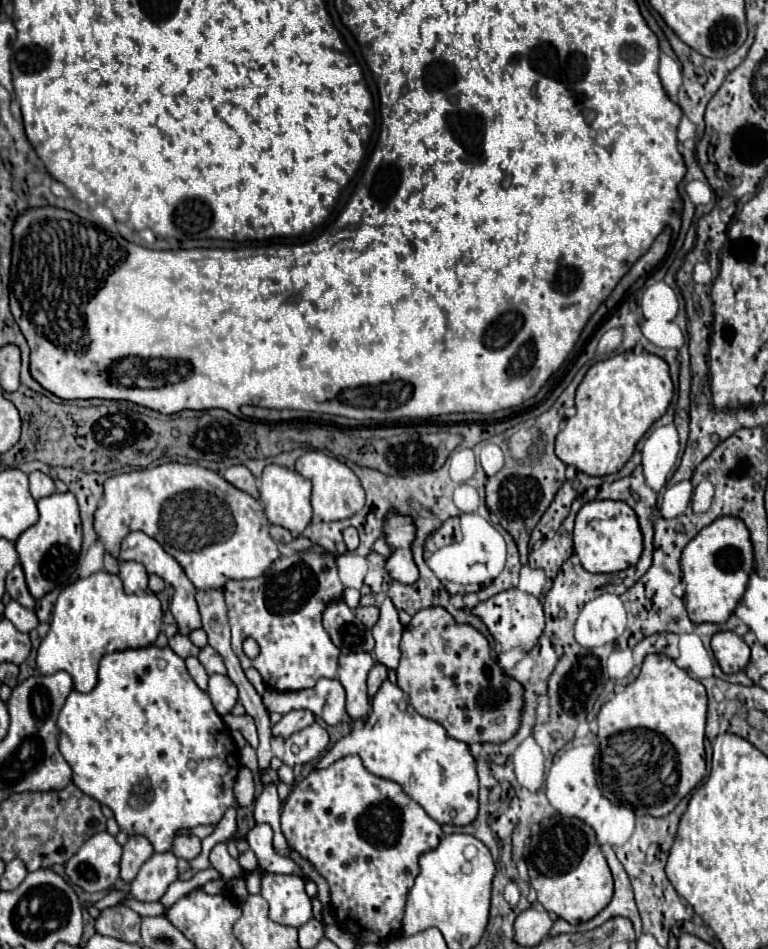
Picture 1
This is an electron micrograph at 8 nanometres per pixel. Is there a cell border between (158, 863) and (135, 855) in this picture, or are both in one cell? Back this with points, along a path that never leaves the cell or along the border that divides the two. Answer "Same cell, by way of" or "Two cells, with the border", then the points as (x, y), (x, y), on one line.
Two cells, with the border (127, 886), (135, 879), (135, 876), (138, 874), (138, 871), (140, 870), (140, 867), (142, 867), (142, 865), (155, 852)

